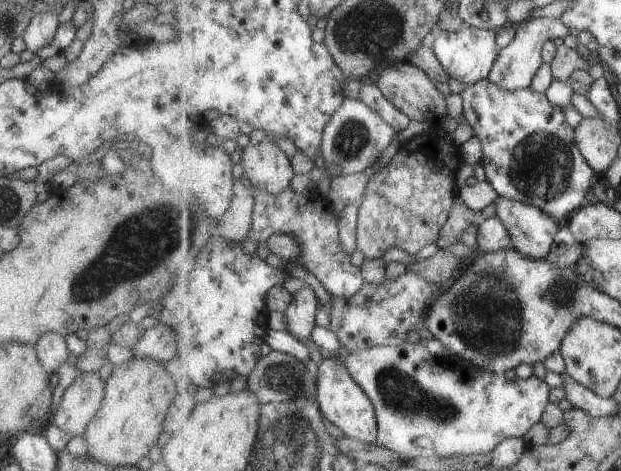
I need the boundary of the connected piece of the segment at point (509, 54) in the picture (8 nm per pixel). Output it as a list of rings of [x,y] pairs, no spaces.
[[[536,17],[528,19],[516,26],[515,40],[506,46],[501,48],[501,52],[495,61],[494,69],[491,70],[488,78],[491,82],[495,82],[497,86],[505,88],[508,92],[515,92],[515,90],[521,90],[523,88],[529,88],[531,82],[535,80],[537,76],[537,70],[539,66],[543,64],[542,50],[545,44],[549,40],[559,40],[559,38],[567,38],[569,34],[574,32],[558,18],[548,17]]]

